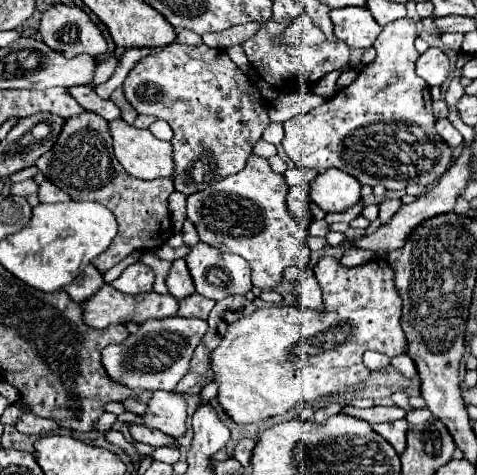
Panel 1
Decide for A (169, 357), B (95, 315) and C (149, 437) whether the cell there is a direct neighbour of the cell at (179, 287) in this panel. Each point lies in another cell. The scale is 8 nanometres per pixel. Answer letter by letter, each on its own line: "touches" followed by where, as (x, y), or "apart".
A: apart
B: touches (174, 296)
C: apart

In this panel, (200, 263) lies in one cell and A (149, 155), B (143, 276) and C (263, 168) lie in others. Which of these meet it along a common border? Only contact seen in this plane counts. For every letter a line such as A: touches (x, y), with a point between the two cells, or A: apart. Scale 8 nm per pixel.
A: apart
B: apart
C: touches (232, 253)

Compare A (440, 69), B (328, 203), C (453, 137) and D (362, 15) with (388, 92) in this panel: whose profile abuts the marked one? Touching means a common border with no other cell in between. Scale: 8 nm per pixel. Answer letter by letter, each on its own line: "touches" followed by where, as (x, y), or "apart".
A: touches (418, 75)
B: touches (343, 171)
C: touches (441, 136)
D: touches (377, 36)

